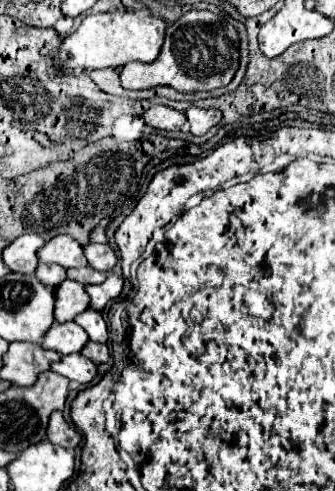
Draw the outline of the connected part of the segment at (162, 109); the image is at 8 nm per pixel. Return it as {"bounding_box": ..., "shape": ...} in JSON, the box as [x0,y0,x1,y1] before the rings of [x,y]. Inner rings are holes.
{"bounding_box":[143,104,187,130],"shape":[[[153,104],[145,114],[143,120],[151,128],[161,128],[161,130],[179,130],[187,122],[185,112],[179,112],[171,106],[165,104]]]}

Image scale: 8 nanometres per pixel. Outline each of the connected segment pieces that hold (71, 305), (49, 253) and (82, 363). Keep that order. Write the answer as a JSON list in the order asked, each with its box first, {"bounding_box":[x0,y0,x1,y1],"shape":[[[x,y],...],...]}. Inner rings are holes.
[{"bounding_box":[55,280,89,322],"shape":[[[65,280],[55,290],[55,320],[69,322],[89,306],[89,296],[83,284]]]},{"bounding_box":[37,234,87,268],"shape":[[[59,234],[51,238],[43,248],[39,248],[37,258],[41,262],[55,262],[63,268],[87,266],[87,260],[83,256],[83,246],[67,234]]]},{"bounding_box":[51,352,97,384],"shape":[[[79,352],[67,354],[59,362],[53,362],[51,370],[65,376],[65,378],[69,378],[69,380],[79,382],[79,384],[91,382],[95,378],[95,374],[97,374],[97,366]]]}]

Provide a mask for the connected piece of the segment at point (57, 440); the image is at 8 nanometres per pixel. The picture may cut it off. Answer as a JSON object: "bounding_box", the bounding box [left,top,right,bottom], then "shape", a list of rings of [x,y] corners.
{"bounding_box":[47,410,81,450],"shape":[[[55,410],[49,418],[49,428],[47,428],[47,438],[53,442],[53,444],[59,444],[67,450],[75,450],[77,444],[81,442],[81,434],[71,428],[65,418],[63,418],[63,412]]]}

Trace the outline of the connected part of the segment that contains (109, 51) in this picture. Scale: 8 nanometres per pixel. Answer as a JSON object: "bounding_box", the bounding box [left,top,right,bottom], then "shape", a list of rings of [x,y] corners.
{"bounding_box":[55,10,165,68],"shape":[[[115,10],[85,16],[81,26],[63,40],[55,64],[67,68],[123,68],[127,62],[153,62],[165,38],[165,20],[141,16],[133,10]]]}

